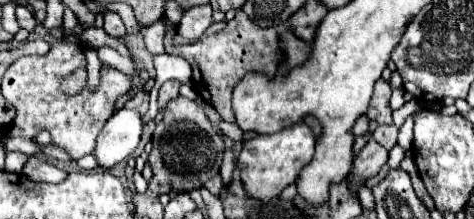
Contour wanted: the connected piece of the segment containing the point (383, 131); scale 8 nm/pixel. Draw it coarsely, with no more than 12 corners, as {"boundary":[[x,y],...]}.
{"boundary":[[380,124],[372,138],[390,150],[396,146],[398,128]]}

